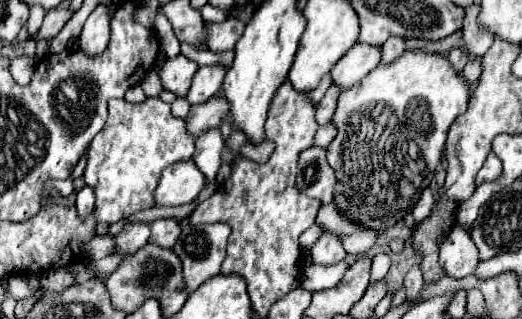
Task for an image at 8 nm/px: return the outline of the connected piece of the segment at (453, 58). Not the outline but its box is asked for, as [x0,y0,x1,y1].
[448,48,468,74]

